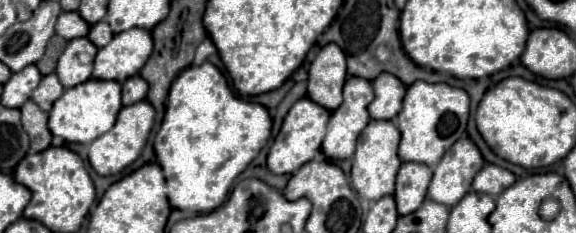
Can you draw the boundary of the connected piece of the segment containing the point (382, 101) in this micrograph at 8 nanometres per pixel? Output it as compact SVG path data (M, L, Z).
M382 72L376 80L372 80L372 88L374 88L374 102L368 106L368 112L374 120L392 120L400 108L402 108L402 96L406 94L406 86L394 76L394 74L388 74L388 72Z

